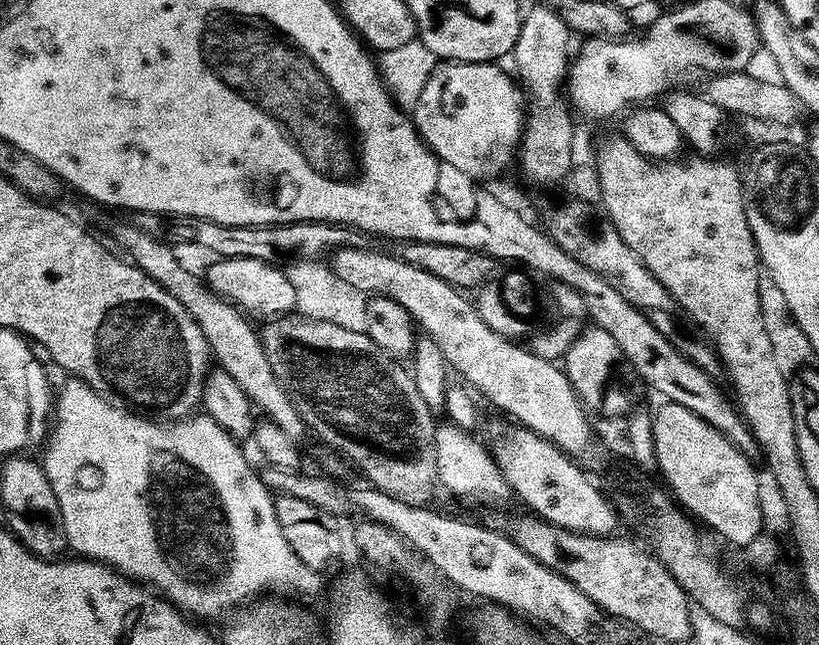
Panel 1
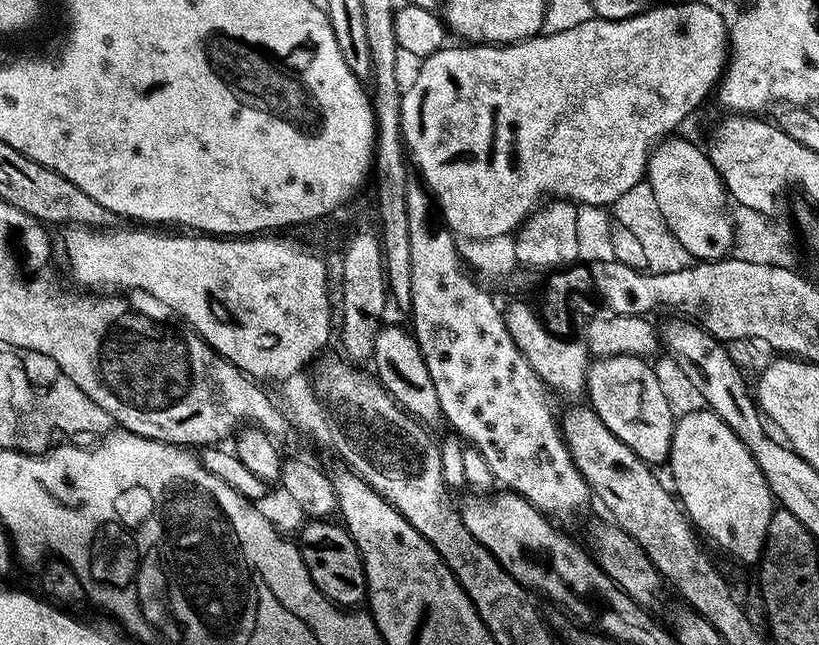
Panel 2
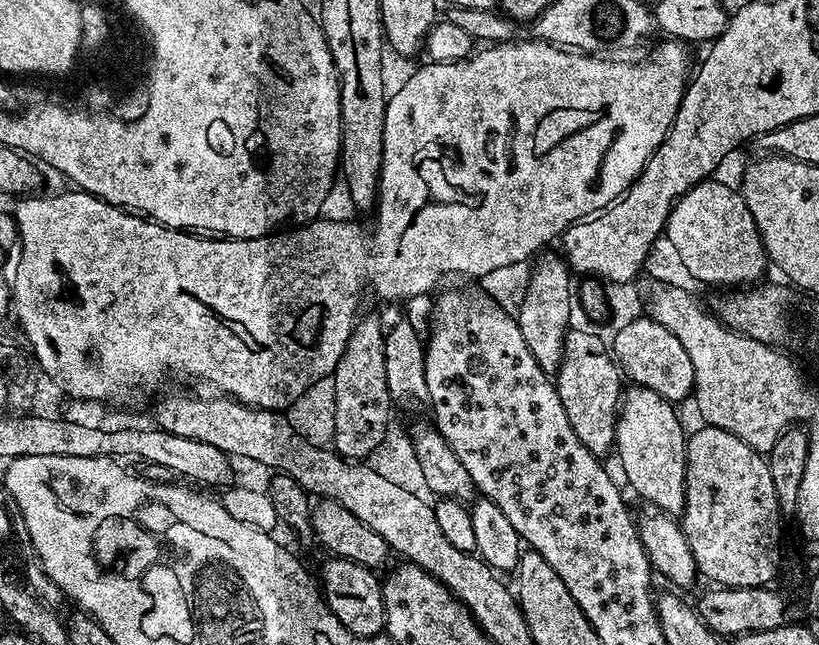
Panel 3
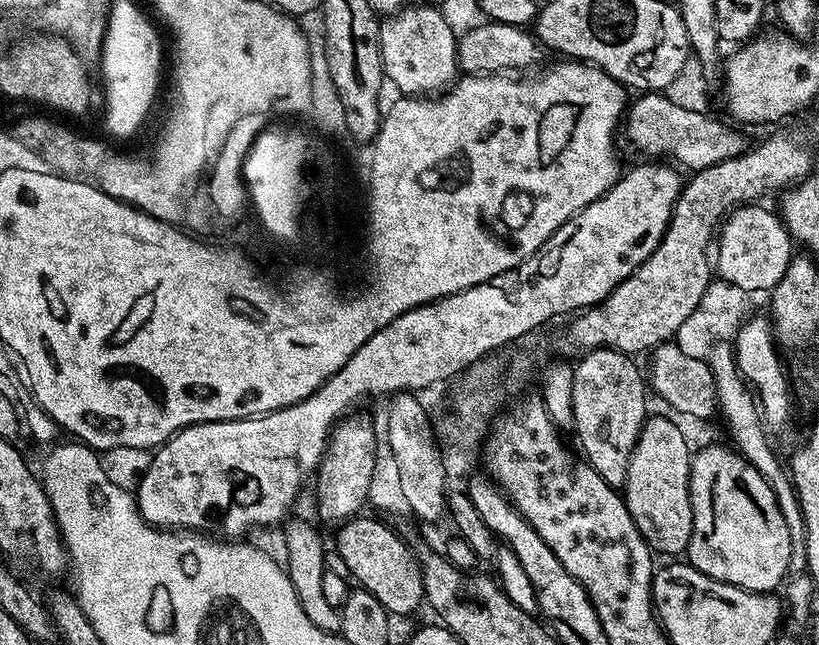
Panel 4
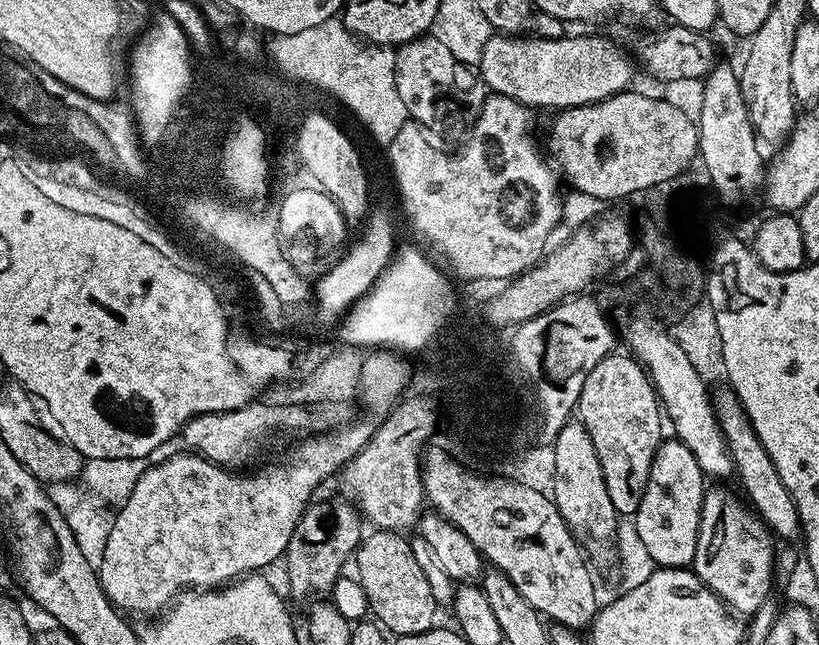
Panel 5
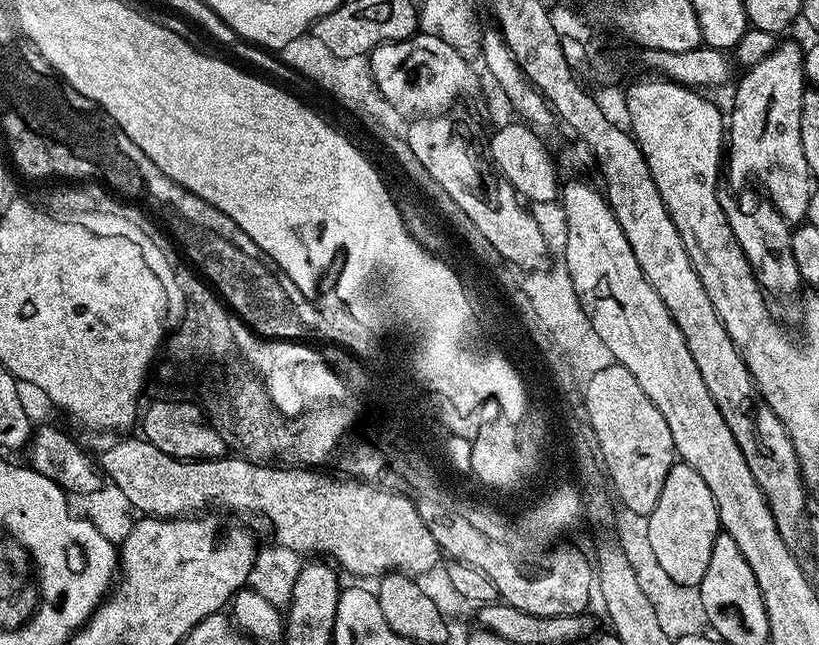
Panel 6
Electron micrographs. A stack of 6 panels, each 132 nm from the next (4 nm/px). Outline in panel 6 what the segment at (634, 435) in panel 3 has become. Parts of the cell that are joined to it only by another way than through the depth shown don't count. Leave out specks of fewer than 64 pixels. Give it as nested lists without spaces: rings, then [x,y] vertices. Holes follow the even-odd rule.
[[[683,462],[670,466],[666,482],[662,482],[662,494],[658,494],[658,506],[654,506],[646,518],[646,525],[650,547],[667,576],[680,586],[699,586],[706,574],[706,566],[710,566],[710,554],[722,529],[718,506],[714,506],[714,494],[710,494],[706,481],[694,466]]]

